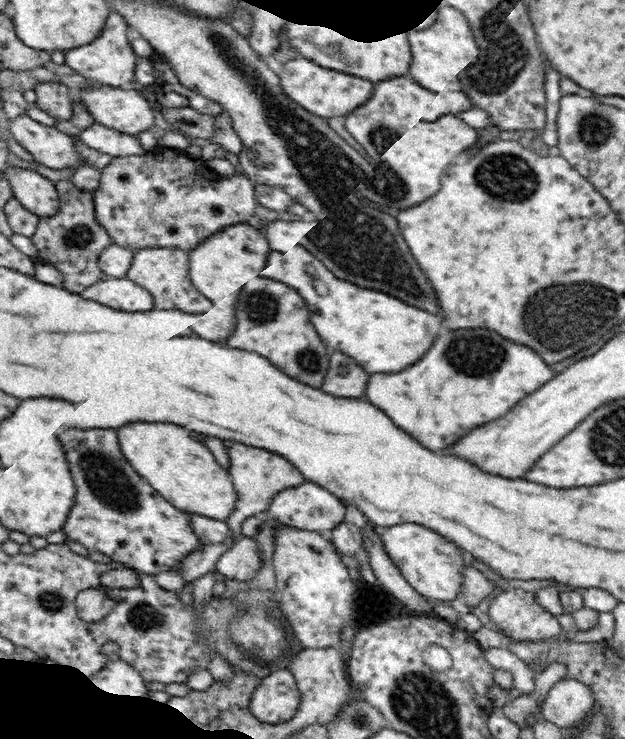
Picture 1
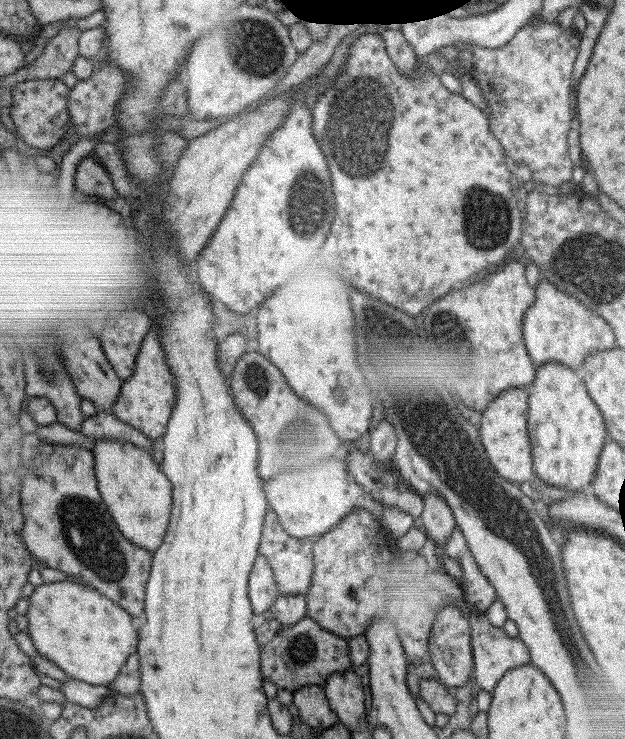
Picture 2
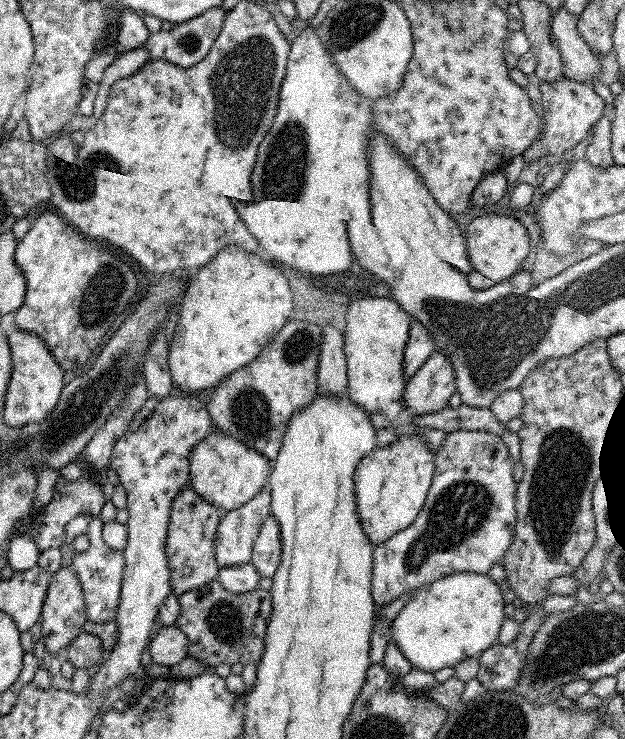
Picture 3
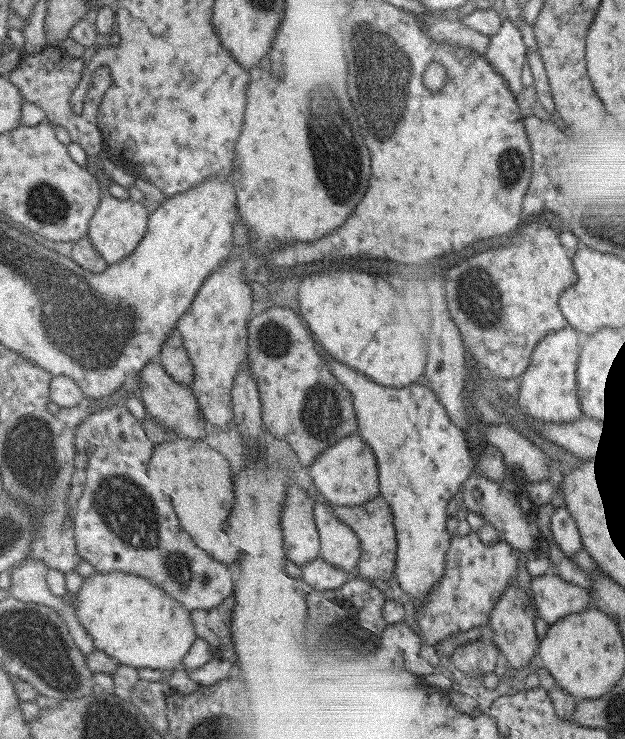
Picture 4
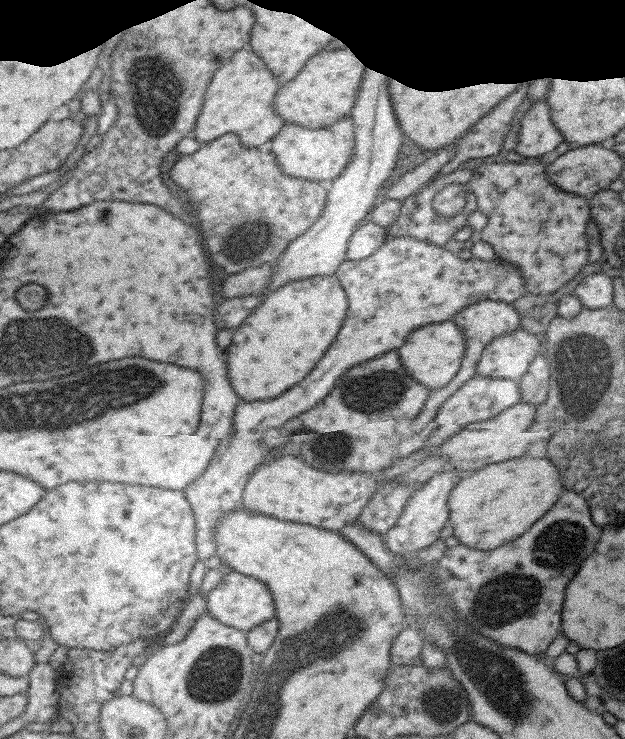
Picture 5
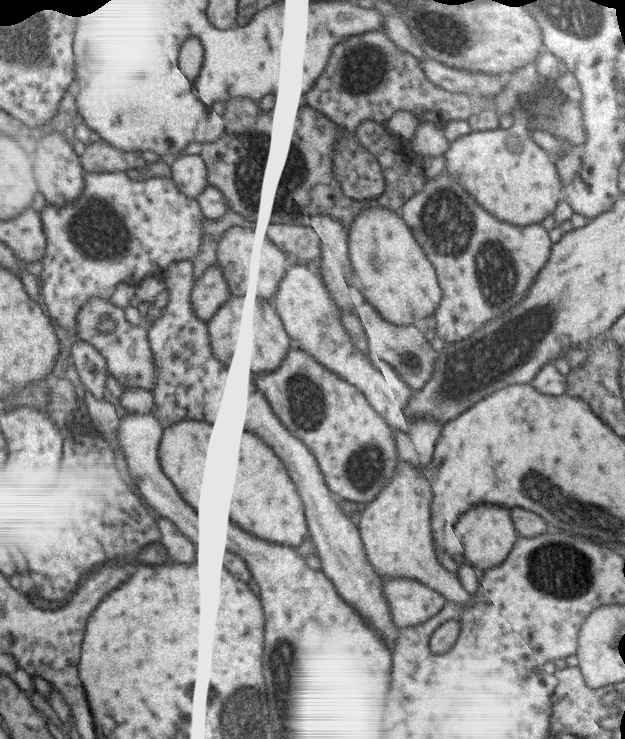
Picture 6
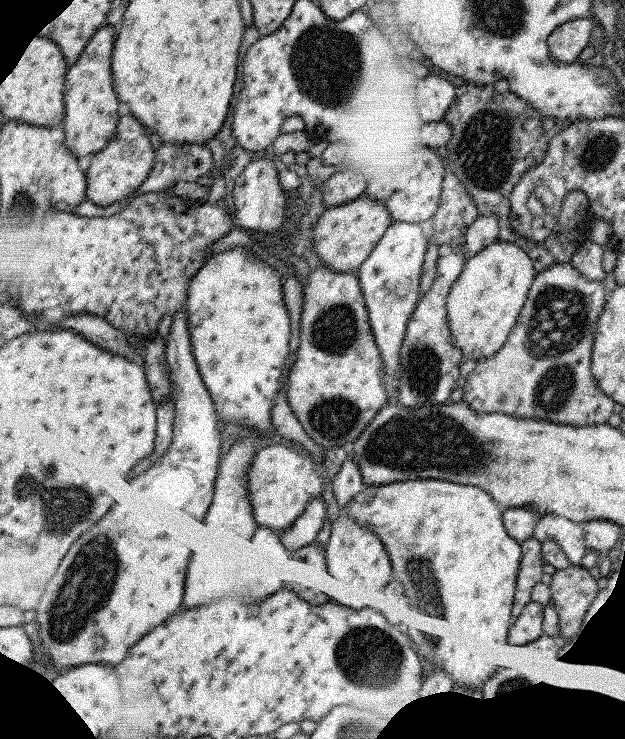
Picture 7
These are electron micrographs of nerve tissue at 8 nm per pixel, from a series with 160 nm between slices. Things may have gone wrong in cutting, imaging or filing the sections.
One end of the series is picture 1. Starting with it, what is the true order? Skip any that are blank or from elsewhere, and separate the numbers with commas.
1, 2, 3, 4, 5, 6, 7

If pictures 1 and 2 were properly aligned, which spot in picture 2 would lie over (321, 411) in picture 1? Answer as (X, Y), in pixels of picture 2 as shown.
(216, 353)

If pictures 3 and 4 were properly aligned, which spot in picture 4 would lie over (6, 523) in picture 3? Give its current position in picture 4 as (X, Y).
(569, 526)

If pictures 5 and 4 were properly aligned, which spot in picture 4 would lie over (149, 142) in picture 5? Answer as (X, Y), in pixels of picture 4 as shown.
(579, 209)

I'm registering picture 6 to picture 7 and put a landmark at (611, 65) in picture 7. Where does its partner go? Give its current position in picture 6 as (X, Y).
(276, 3)

